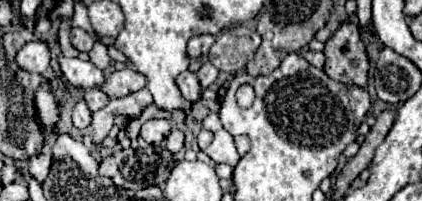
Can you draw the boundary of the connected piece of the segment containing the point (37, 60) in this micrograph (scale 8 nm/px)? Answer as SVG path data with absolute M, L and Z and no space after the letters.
M30 41L26 43L18 55L16 63L32 73L44 73L50 69L50 47L46 41Z

